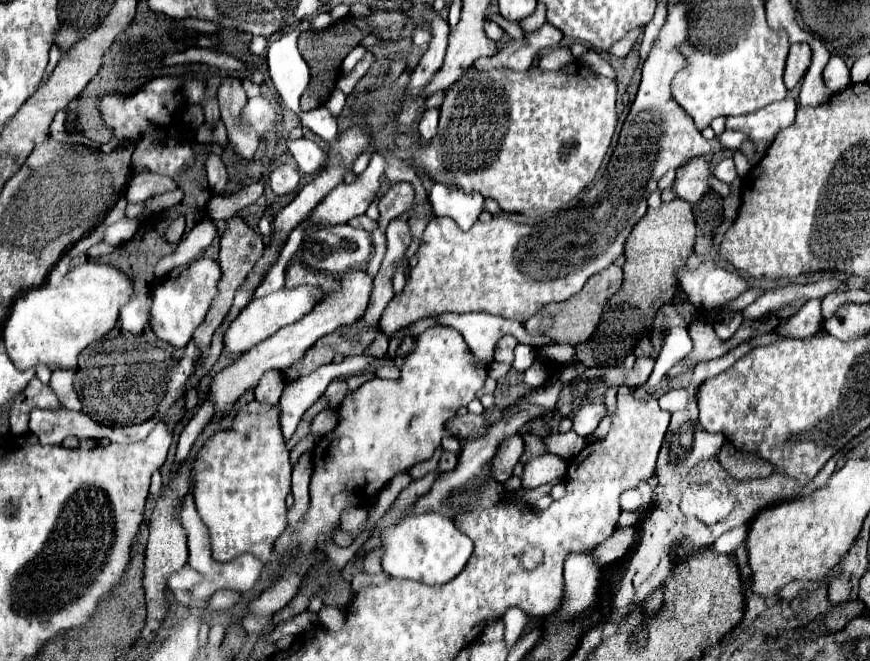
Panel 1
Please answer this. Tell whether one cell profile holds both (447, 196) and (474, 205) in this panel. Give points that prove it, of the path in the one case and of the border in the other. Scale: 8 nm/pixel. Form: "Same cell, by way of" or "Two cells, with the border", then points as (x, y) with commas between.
Same cell, by way of (459, 205)

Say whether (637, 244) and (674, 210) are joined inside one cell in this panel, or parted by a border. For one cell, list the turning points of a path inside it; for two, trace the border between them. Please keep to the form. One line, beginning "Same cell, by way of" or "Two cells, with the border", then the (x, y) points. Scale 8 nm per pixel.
Same cell, by way of (659, 232)

